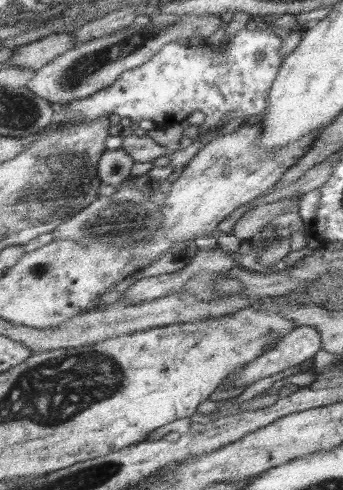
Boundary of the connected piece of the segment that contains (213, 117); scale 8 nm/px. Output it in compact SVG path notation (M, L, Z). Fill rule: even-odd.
M274 27L266 30L243 28L223 46L207 45L204 42L201 42L200 46L189 46L186 42L171 41L171 43L166 43L161 51L155 53L155 56L147 63L123 72L111 87L86 99L67 104L67 109L63 113L54 113L53 123L49 125L49 128L55 130L61 122L67 122L67 120L97 118L103 114L111 115L111 113L115 113L119 117L128 117L132 122L150 119L157 127L163 129L189 120L193 113L199 111L204 113L205 125L209 128L222 128L226 124L225 117L229 117L229 119L241 117L241 119L252 121L254 115L266 110L271 87L286 58L283 55L283 43L292 31L293 29L289 28ZM259 53L263 55L260 61L257 59Z

